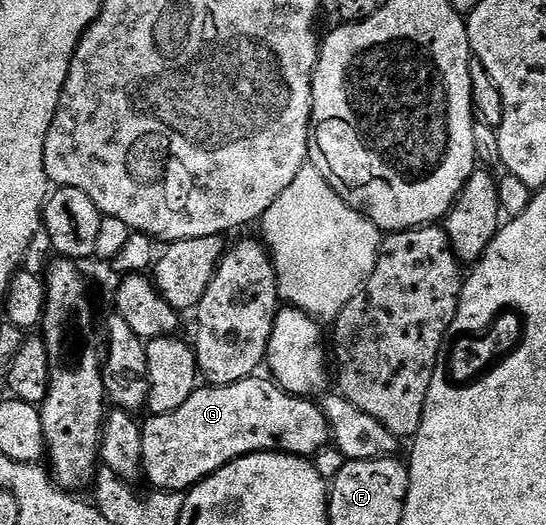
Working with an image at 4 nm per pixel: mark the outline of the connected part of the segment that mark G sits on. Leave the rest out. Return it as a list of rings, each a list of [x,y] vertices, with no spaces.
[[[256,374],[241,382],[233,382],[233,386],[196,387],[195,393],[185,398],[185,402],[177,406],[177,410],[164,416],[148,415],[147,421],[142,421],[143,476],[152,484],[152,489],[186,493],[200,480],[242,456],[254,452],[287,452],[290,456],[313,458],[322,448],[332,443],[329,422],[322,407],[314,399],[295,396],[286,392],[274,379],[262,380],[261,377],[262,375]]]

